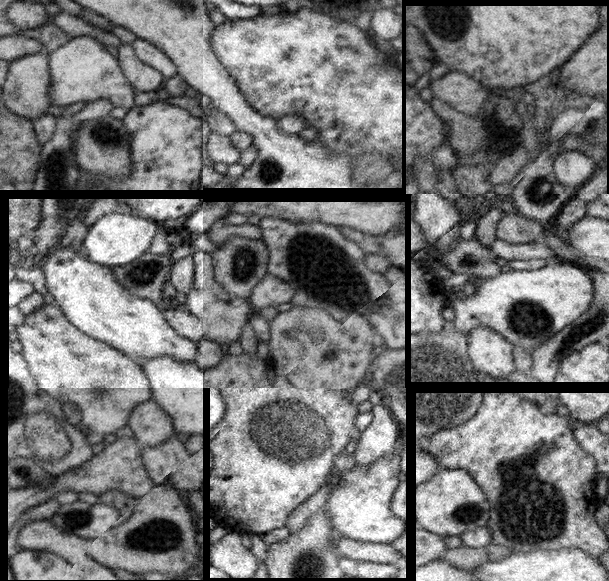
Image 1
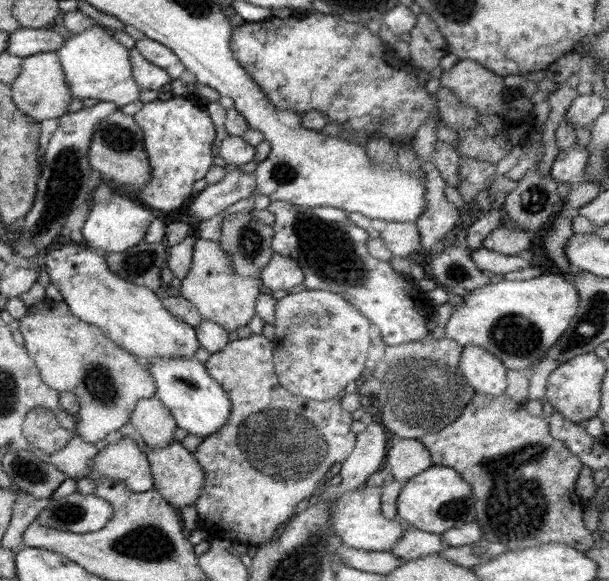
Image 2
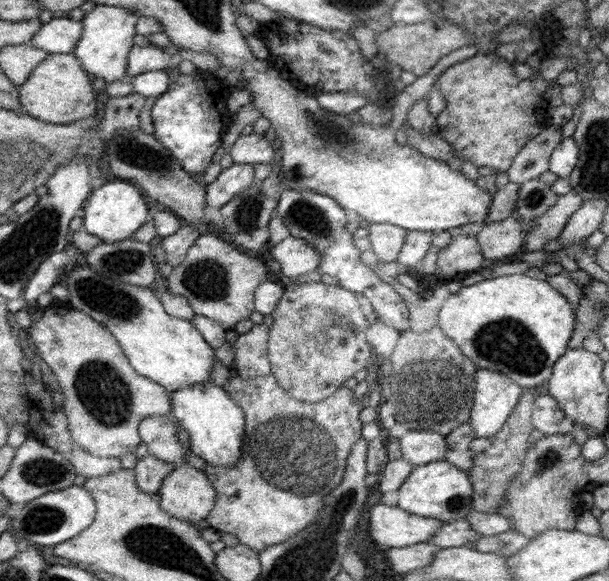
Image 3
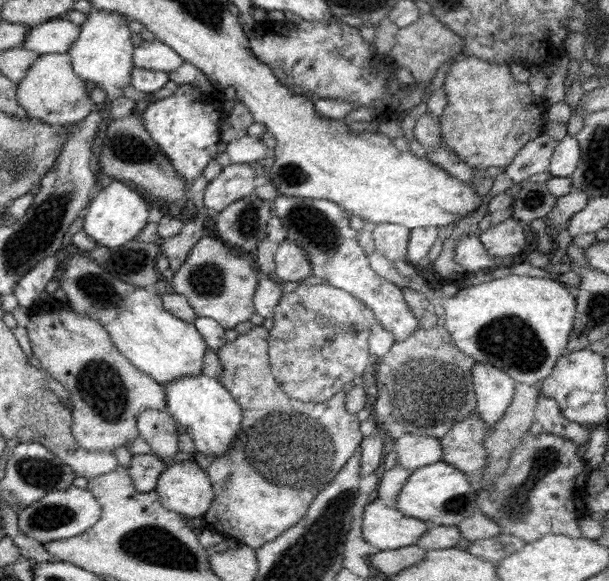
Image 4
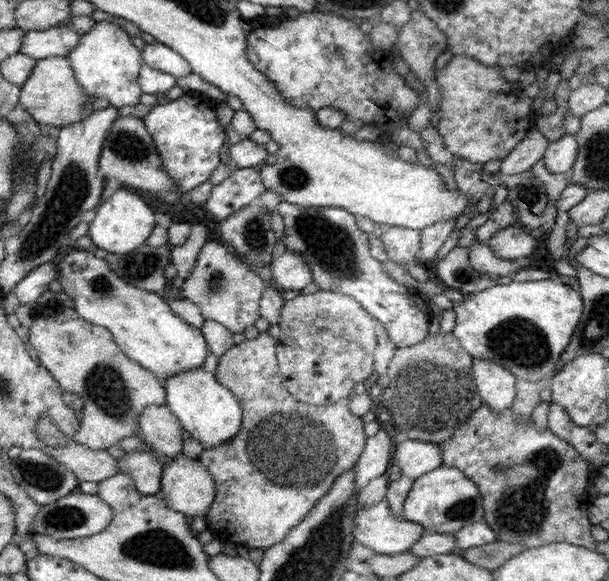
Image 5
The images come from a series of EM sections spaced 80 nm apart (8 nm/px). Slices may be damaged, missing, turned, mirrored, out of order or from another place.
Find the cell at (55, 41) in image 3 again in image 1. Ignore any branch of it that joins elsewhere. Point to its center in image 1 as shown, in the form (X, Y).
(9, 48)

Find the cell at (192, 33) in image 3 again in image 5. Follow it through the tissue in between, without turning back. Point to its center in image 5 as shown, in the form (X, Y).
(316, 167)

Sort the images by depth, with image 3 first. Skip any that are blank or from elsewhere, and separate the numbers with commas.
3, 4, 5, 2, 1

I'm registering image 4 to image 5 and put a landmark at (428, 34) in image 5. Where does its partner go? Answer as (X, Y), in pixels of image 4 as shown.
(434, 37)

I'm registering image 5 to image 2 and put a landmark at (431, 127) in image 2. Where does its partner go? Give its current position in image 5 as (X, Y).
(425, 124)

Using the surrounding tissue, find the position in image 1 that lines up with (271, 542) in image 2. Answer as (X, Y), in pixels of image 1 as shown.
(284, 533)

